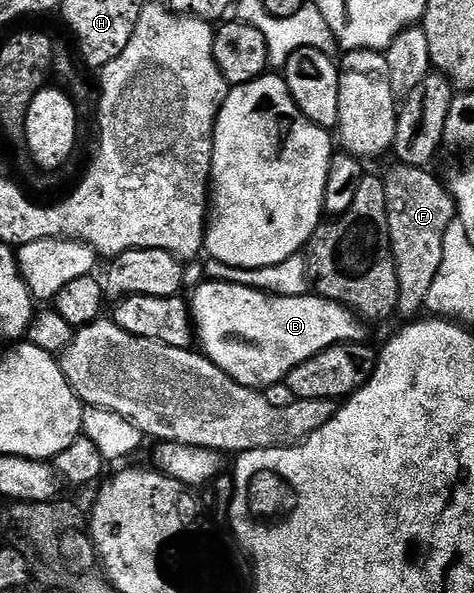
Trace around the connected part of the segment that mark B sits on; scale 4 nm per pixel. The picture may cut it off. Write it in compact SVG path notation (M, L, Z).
M211 279L206 280L206 283L200 285L193 296L190 296L190 307L191 321L194 323L195 337L198 345L200 344L201 353L226 375L232 376L237 383L254 389L265 390L283 383L292 368L330 347L367 341L367 325L353 310L340 305L339 302L308 292L300 297L284 297L267 294L266 291L256 290L251 286Z

